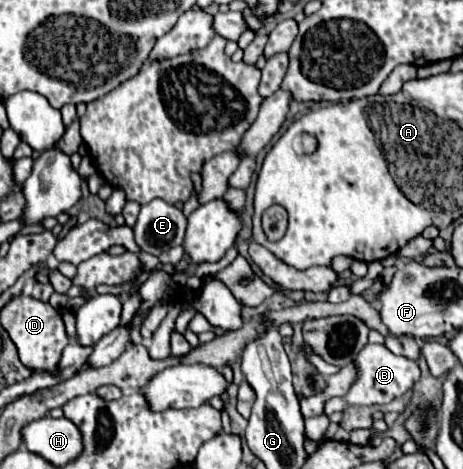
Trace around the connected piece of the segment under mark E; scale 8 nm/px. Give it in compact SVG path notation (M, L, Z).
M154 199L142 205L138 221L134 225L136 243L142 247L142 251L152 255L160 255L170 247L182 245L184 231L184 213L162 199Z

